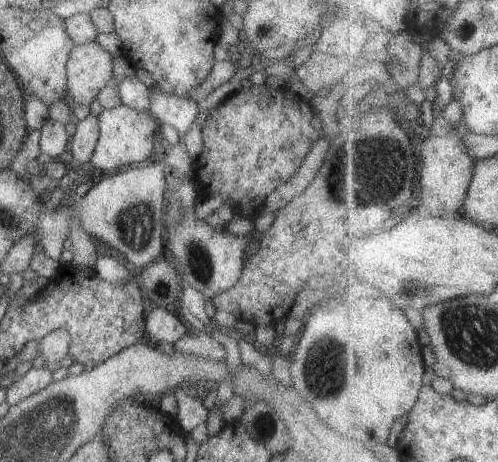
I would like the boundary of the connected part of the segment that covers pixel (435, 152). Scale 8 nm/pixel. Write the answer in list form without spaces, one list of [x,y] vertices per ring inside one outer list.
[[[455,132],[444,136],[426,137],[420,148],[422,155],[420,184],[420,200],[414,207],[428,209],[434,217],[461,214],[468,190],[475,172],[476,158],[469,156],[469,151],[462,138]]]

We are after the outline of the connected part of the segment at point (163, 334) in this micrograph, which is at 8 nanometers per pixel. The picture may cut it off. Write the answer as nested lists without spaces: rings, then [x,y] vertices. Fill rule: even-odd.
[[[164,307],[149,309],[145,314],[144,332],[157,343],[173,343],[189,334],[189,329]]]

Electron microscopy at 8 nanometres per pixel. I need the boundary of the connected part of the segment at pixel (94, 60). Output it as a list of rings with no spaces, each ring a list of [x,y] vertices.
[[[97,41],[73,45],[65,64],[65,97],[71,107],[87,106],[112,81],[112,56]]]

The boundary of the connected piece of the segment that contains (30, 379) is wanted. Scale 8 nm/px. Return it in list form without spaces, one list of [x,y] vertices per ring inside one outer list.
[[[45,365],[41,368],[31,367],[7,388],[5,401],[8,406],[17,404],[27,396],[43,390],[52,382],[52,369]]]

